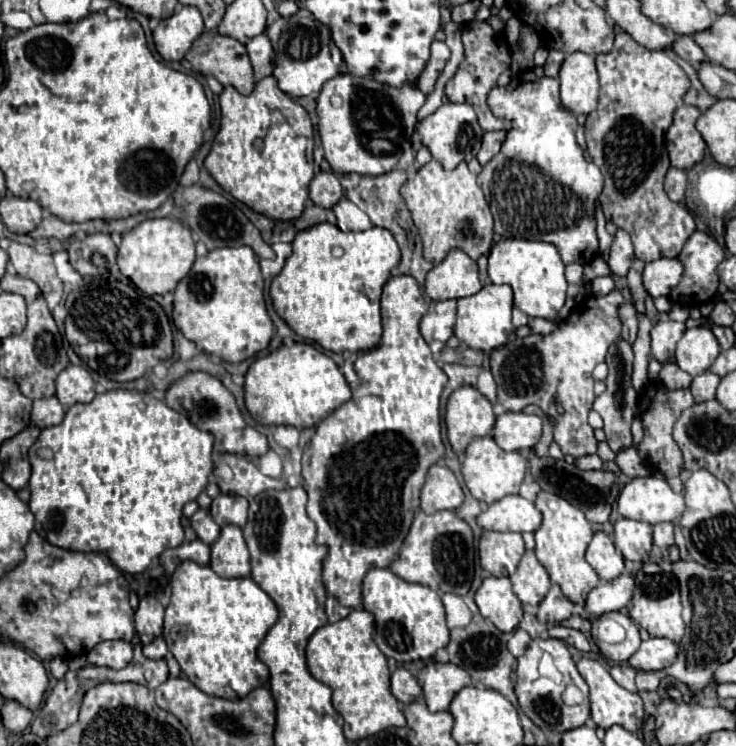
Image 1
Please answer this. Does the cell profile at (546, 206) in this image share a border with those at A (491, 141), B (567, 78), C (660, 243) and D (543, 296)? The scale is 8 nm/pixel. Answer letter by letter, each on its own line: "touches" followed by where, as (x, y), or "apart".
A: touches (498, 151)
B: touches (559, 96)
C: touches (602, 178)
D: touches (543, 241)

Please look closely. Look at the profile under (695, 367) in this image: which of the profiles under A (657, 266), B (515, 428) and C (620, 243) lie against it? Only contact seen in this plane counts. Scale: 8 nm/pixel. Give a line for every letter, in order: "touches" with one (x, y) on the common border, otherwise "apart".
A: apart
B: apart
C: apart

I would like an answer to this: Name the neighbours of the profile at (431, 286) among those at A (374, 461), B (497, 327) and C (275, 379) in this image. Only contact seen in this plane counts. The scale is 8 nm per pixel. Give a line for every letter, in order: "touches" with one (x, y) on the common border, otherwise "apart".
A: touches (424, 290)
B: touches (471, 294)
C: apart

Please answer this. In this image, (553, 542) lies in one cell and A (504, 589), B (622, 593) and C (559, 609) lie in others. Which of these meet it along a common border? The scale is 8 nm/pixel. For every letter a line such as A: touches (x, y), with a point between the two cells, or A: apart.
A: apart
B: touches (588, 595)
C: touches (564, 595)

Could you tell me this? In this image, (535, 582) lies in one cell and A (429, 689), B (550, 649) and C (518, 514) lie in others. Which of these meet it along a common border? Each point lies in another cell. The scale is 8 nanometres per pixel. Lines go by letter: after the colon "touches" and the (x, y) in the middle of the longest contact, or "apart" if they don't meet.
A: apart
B: apart
C: apart

